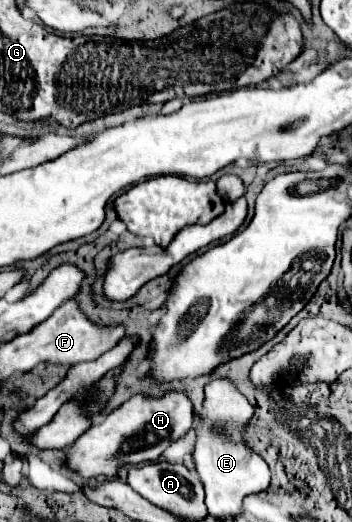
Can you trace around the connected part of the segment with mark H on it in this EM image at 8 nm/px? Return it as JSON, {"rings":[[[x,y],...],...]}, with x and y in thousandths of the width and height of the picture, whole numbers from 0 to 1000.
{"rings":[[[469,751],[463,759],[389,755],[338,782],[315,785],[293,805],[270,808],[190,866],[190,893],[236,916],[281,908],[321,912],[349,889],[412,889],[446,881],[486,847],[514,839],[548,812],[543,766],[514,751]]]}

